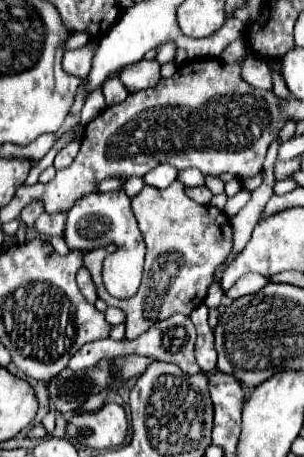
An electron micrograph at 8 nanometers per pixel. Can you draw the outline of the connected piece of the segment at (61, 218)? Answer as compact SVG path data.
M43 214L37 218L35 222L35 228L45 234L45 236L63 236L63 230L65 230L65 214Z

